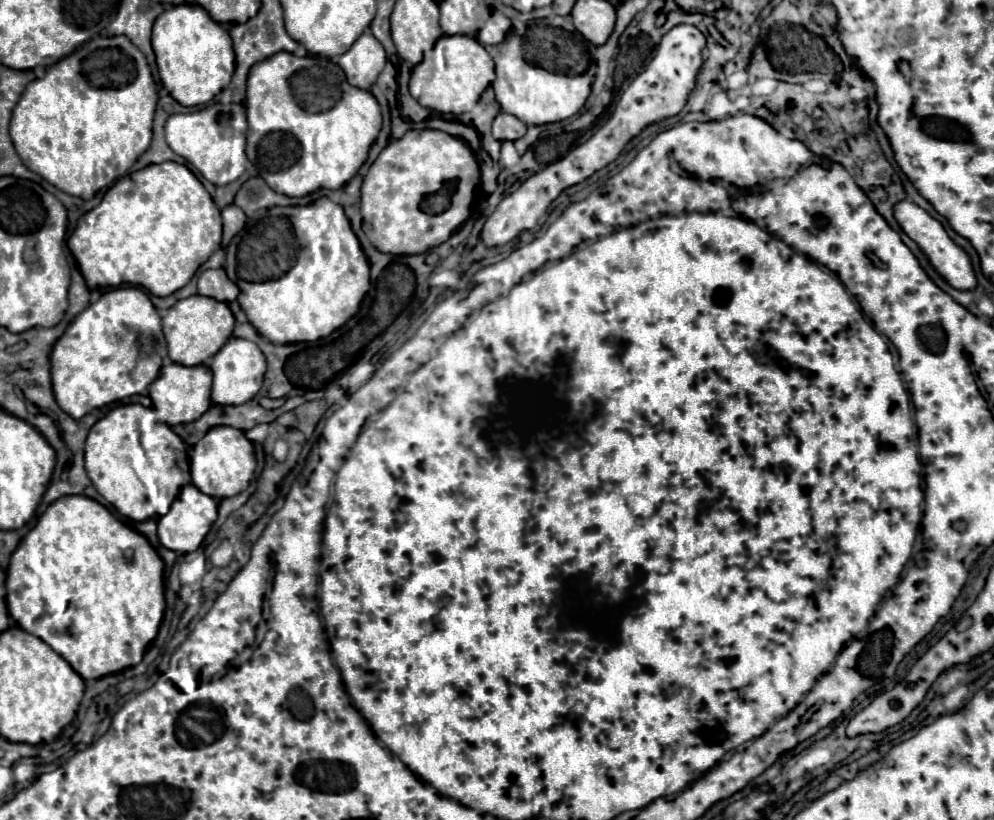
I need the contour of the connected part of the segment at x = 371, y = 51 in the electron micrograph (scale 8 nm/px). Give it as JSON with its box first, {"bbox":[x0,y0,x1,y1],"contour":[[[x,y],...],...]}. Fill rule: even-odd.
{"bbox":[340,32,386,90],"contour":[[[364,32],[346,54],[340,56],[340,68],[346,72],[346,78],[352,86],[370,90],[370,86],[376,82],[378,74],[382,72],[386,64],[386,52],[372,38],[370,32]]]}

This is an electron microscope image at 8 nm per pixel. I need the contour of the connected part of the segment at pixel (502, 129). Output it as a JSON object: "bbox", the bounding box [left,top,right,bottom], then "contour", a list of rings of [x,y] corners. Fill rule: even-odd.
{"bbox":[492,112,526,142],"contour":[[[500,112],[492,124],[492,136],[500,142],[504,140],[518,140],[526,134],[526,126],[524,122],[520,122],[518,118],[512,118],[512,114],[504,114]]]}

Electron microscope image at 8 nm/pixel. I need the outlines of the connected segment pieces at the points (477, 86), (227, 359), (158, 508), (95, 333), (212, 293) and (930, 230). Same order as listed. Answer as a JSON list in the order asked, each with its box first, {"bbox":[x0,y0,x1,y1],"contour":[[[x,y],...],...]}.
[{"bbox":[410,36,494,114],"contour":[[[442,36],[432,52],[424,56],[424,62],[420,62],[412,70],[410,78],[410,94],[414,100],[418,100],[424,108],[436,110],[440,114],[464,114],[474,108],[480,94],[492,84],[494,80],[494,60],[490,54],[468,36]]]},{"bbox":[210,338,266,406],"contour":[[[230,338],[220,352],[212,358],[210,370],[214,374],[214,384],[212,384],[212,402],[220,406],[240,406],[252,400],[258,390],[262,388],[264,372],[266,372],[266,358],[260,352],[260,348],[242,338]]]},{"bbox":[84,404,190,522],"contour":[[[120,404],[98,420],[86,438],[84,466],[96,490],[126,518],[142,522],[148,518],[162,518],[178,496],[180,488],[190,482],[190,458],[186,444],[164,422],[156,418],[156,410],[141,404]]]},{"bbox":[50,288,166,420],"contour":[[[114,288],[82,310],[56,340],[50,354],[52,388],[58,406],[80,420],[94,408],[144,394],[158,376],[166,344],[160,316],[140,288]]]},{"bbox":[198,268,240,302],"contour":[[[222,268],[218,270],[204,270],[198,276],[198,294],[216,298],[220,302],[234,302],[240,294],[238,286],[226,276]]]},{"bbox":[896,202,976,290],"contour":[[[900,202],[900,206],[896,206],[896,220],[900,222],[902,230],[924,250],[924,254],[930,258],[932,266],[958,290],[974,290],[976,288],[976,274],[974,274],[974,268],[972,268],[972,262],[970,262],[970,256],[954,244],[954,240],[950,240],[948,232],[944,230],[944,226],[932,218],[926,210],[922,210],[920,206],[916,206],[914,202]]]}]

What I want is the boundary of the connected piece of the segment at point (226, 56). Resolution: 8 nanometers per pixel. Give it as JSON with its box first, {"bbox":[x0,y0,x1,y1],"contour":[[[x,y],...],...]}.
{"bbox":[152,4,234,106],"contour":[[[180,4],[162,12],[152,30],[152,48],[164,88],[182,106],[210,102],[224,90],[234,74],[234,50],[230,34],[216,24],[202,6]]]}

